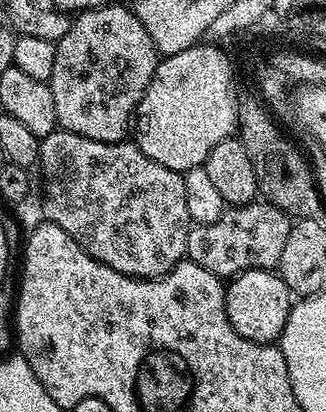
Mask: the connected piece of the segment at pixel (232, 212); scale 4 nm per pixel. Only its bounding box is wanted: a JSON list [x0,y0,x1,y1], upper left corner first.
[187,200,292,278]

